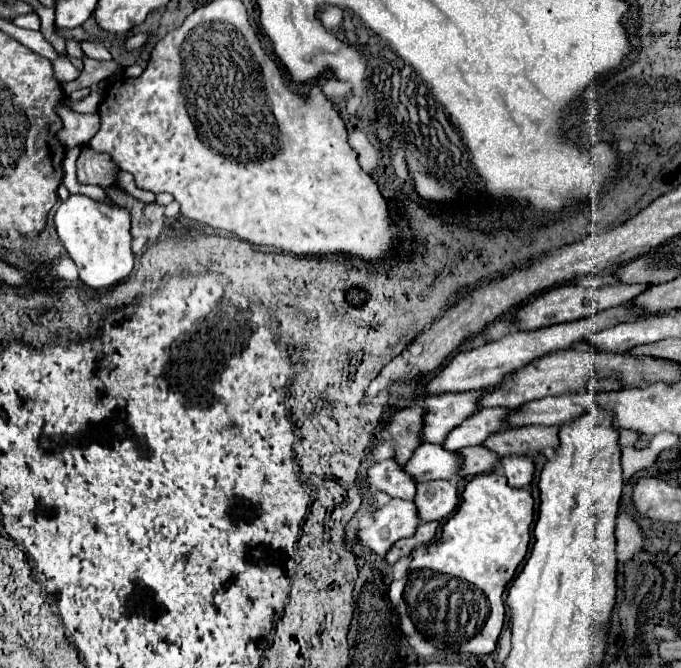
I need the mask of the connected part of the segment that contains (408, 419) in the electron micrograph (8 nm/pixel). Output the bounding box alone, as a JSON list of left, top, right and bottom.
[388,406,426,464]

